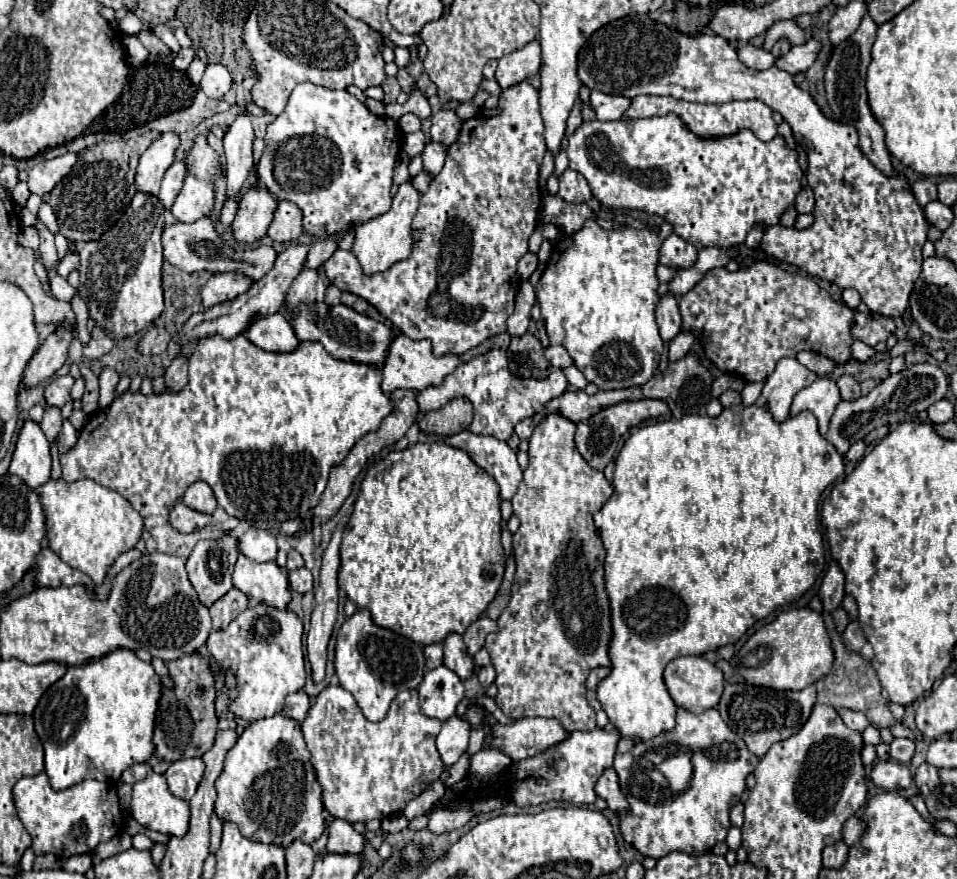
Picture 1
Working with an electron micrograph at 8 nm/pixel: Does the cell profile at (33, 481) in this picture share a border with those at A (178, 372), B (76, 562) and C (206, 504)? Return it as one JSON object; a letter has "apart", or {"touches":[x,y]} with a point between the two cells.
{"A":"apart","B":{"touches":[42,484]},"C":"apart"}

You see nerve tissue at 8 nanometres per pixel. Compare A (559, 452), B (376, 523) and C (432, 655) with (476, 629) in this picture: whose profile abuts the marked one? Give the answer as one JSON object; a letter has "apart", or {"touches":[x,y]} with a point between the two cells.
{"A":{"touches":[490,632]},"B":{"touches":[471,623]},"C":"apart"}

